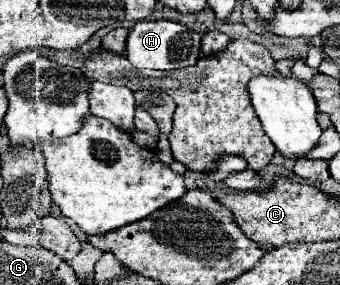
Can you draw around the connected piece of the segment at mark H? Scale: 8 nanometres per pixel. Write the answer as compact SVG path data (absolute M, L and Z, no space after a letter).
M139 21L129 37L127 37L127 59L133 63L135 69L183 69L193 65L199 59L201 51L201 35L183 27L181 23L173 21Z

